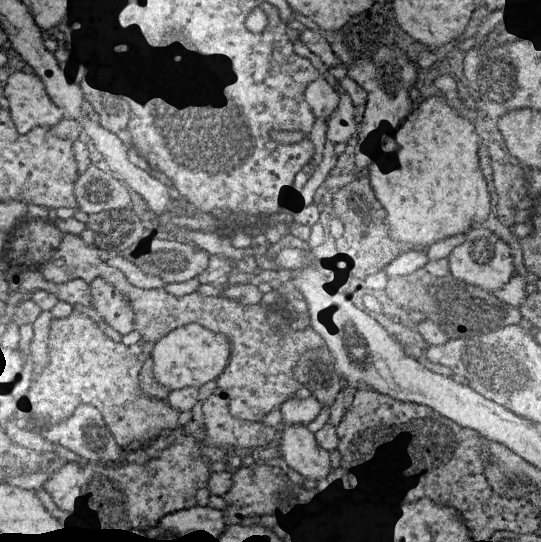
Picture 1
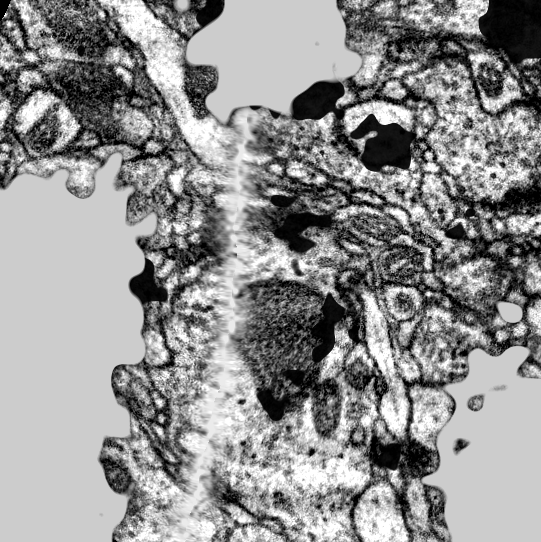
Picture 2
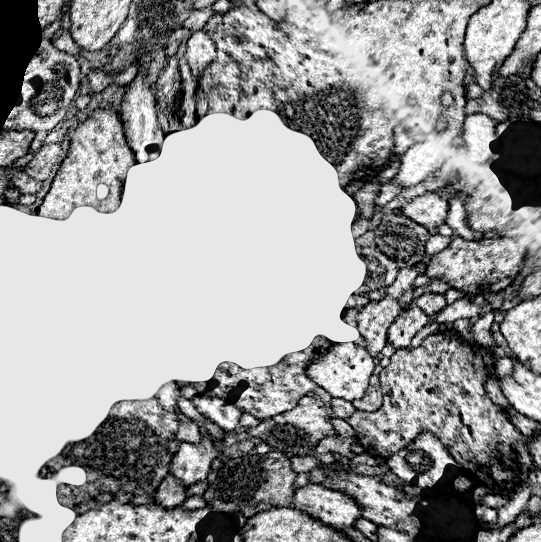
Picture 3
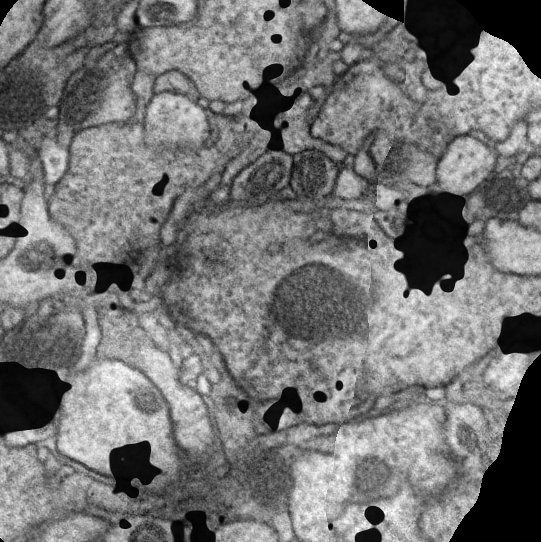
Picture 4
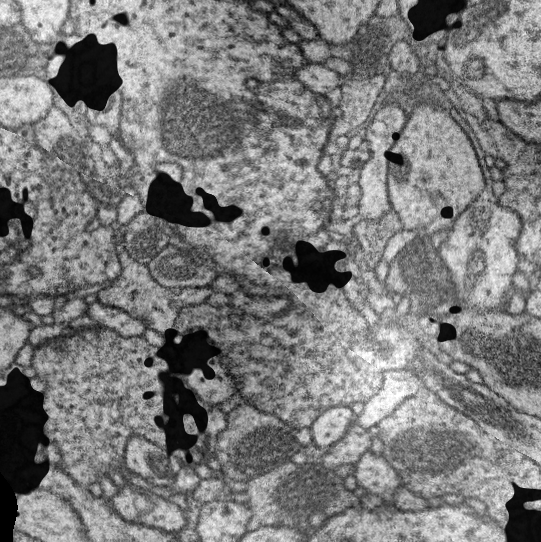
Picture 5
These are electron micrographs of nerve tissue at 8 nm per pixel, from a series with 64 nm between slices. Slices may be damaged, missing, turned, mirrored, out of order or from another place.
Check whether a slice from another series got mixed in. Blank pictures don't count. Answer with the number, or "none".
none

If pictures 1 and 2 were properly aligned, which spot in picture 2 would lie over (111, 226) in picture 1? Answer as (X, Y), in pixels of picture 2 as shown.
(405, 268)

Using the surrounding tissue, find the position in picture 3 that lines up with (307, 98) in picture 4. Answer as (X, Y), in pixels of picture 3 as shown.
(441, 300)

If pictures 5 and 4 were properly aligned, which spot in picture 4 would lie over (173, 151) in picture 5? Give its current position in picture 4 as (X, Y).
(309, 266)

